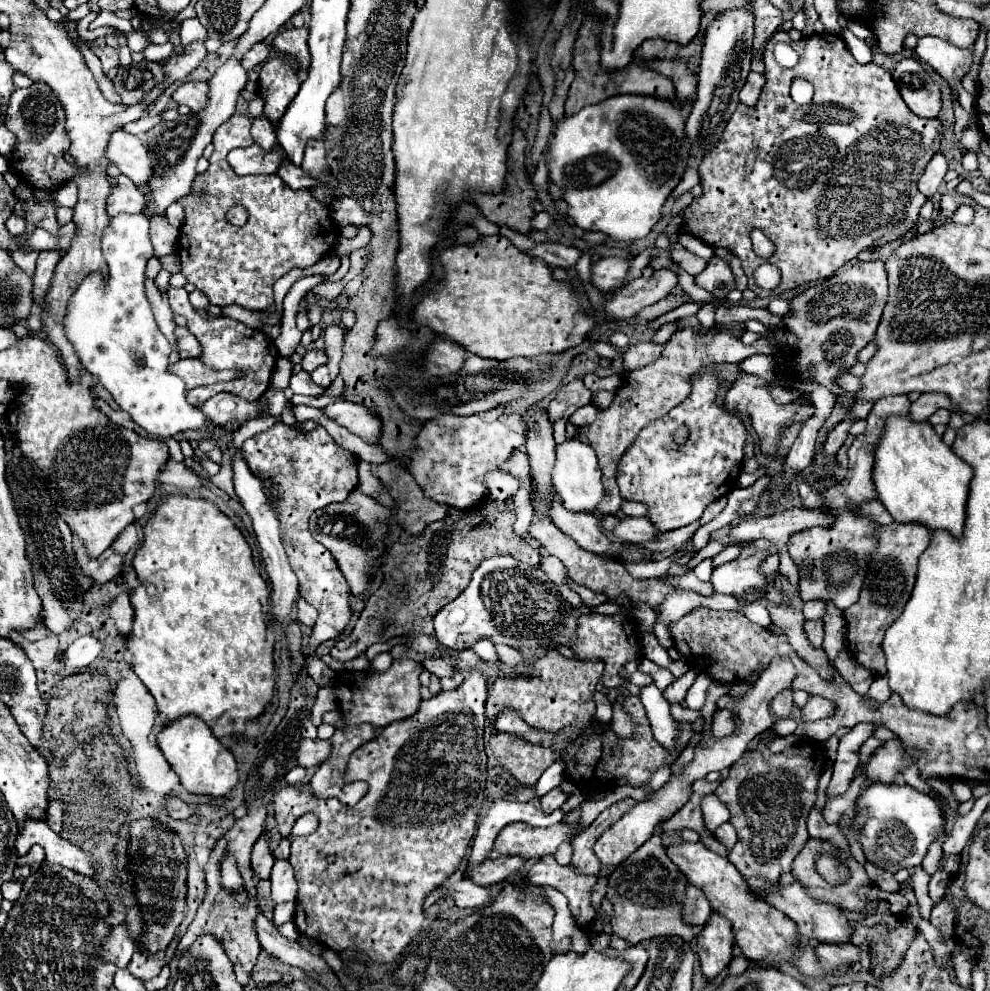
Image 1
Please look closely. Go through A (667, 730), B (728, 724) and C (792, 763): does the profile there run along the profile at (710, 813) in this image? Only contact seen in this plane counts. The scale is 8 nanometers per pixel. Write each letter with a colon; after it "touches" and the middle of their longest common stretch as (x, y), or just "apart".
A: apart
B: apart
C: touches (722, 804)

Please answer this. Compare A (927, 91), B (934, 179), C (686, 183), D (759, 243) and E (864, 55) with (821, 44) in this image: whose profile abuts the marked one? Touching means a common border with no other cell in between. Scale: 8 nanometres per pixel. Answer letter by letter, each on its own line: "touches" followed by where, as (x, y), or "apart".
A: touches (907, 105)
B: touches (921, 175)
C: touches (699, 176)
D: touches (766, 237)
E: touches (851, 53)

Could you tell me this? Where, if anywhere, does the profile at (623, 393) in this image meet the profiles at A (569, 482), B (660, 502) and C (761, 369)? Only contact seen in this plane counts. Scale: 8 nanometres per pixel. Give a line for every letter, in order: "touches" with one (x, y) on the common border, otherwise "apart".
A: touches (601, 474)
B: touches (645, 427)
C: touches (756, 353)

